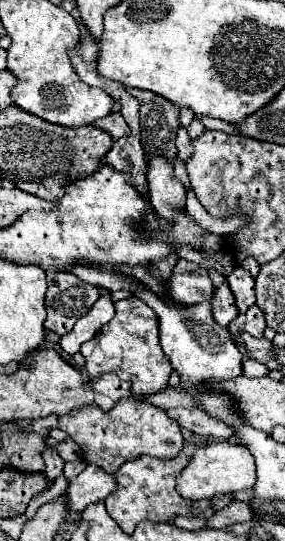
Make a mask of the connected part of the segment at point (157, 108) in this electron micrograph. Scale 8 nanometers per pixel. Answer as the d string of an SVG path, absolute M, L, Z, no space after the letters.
M129 89L141 105L141 143L147 155L175 159L175 135L179 129L179 105L145 89Z

